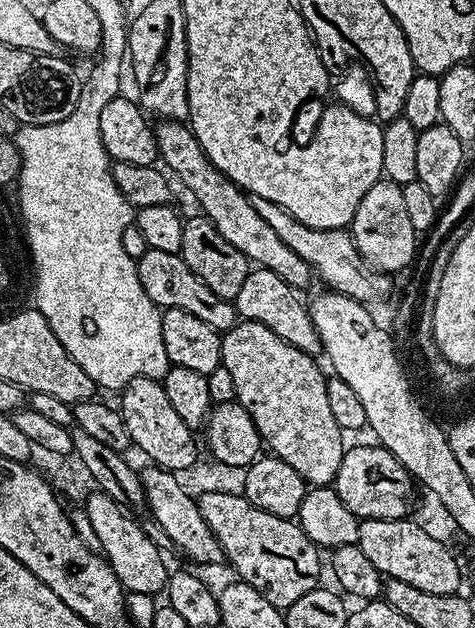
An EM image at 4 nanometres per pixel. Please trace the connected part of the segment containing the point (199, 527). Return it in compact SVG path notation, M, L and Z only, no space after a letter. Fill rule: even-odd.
M155 466L147 467L139 469L144 502L147 511L152 511L151 519L154 523L162 526L162 530L166 530L169 545L174 548L176 546L180 551L185 552L196 564L223 565L225 563L224 551L218 538L214 538L214 530L210 530L210 526L206 526L206 518L202 518L197 497L191 496L180 485L181 477L177 473Z

